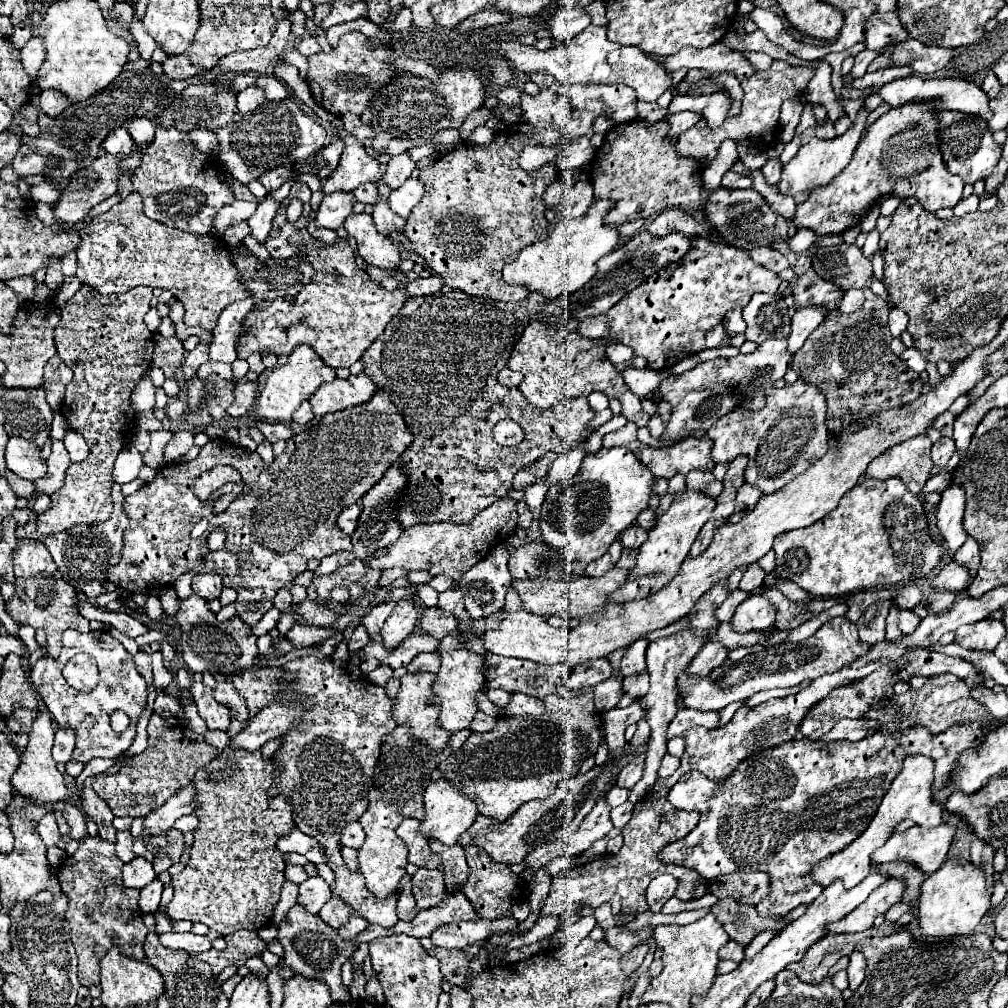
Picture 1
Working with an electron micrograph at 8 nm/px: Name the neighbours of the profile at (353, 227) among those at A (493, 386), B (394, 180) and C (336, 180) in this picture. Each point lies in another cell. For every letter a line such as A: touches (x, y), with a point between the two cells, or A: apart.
A: apart
B: apart
C: apart

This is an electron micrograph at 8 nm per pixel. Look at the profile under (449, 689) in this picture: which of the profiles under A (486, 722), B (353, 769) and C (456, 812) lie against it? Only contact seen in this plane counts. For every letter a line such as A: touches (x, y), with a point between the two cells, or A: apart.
A: touches (472, 719)
B: apart
C: apart

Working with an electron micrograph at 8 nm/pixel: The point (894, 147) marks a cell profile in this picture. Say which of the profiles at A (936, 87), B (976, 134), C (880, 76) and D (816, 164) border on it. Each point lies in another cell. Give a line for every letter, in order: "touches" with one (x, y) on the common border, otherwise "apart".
A: touches (916, 100)
B: touches (941, 152)
C: apart
D: touches (841, 170)

